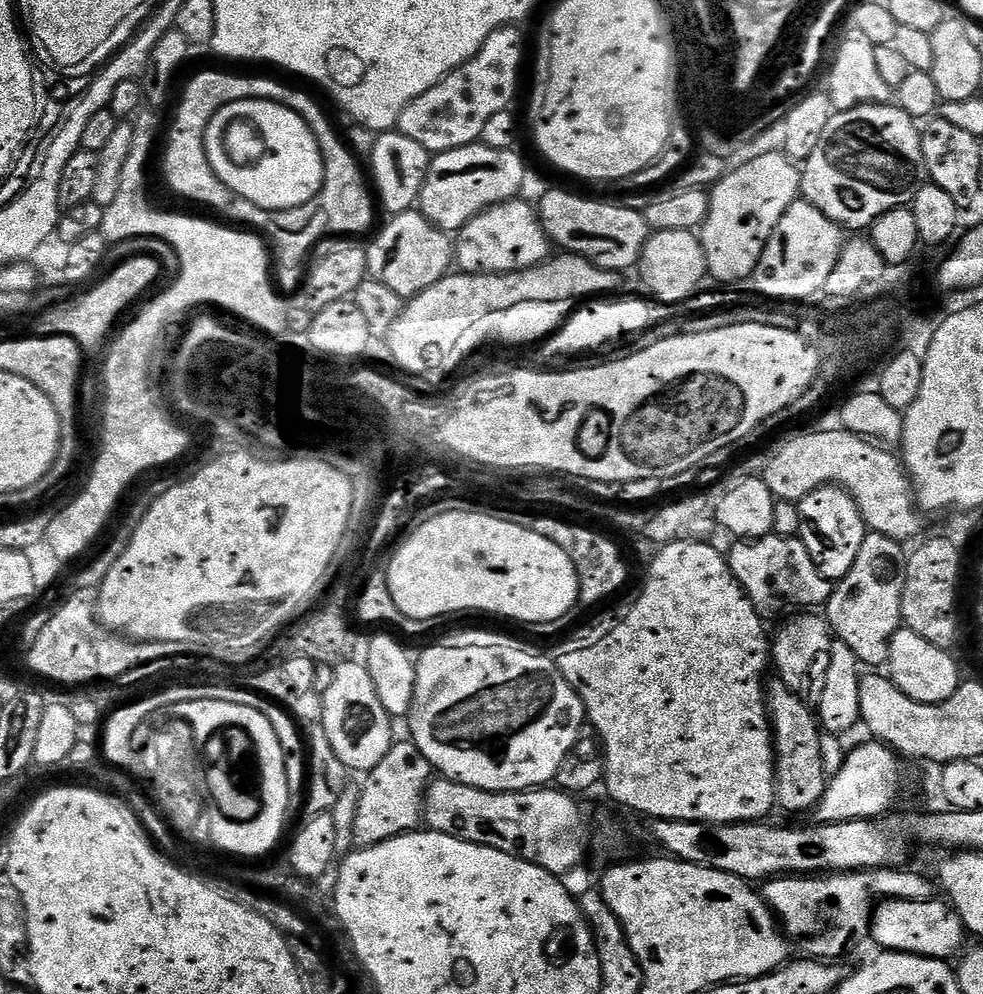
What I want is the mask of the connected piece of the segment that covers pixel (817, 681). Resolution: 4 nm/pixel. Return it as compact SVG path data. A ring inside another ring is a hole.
M808 610L803 614L796 614L793 620L785 619L776 636L770 640L770 660L774 665L775 675L794 694L798 694L809 702L819 702L822 690L826 690L826 674L830 671L832 657L832 642L834 633L823 615Z

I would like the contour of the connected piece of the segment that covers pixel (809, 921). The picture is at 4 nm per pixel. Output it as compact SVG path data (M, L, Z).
M907 867L871 868L861 872L829 872L814 876L781 876L767 881L763 885L762 895L768 907L772 909L783 931L793 941L800 943L805 957L836 962L848 948L852 939L860 940L867 937L874 915L874 905L881 900L909 900L910 902L926 902L937 895L938 888L920 872L907 872Z

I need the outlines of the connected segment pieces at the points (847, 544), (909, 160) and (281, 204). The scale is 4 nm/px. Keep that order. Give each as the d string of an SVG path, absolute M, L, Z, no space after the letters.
M824 484L818 490L806 494L806 498L798 502L798 507L798 538L806 546L806 550L810 550L810 558L814 558L814 566L818 566L821 574L830 581L840 581L843 576L850 574L850 566L854 566L854 558L858 558L858 550L862 550L866 535L866 525L856 500L845 488Z
M895 103L860 104L845 112L836 112L830 118L830 122L826 122L826 130L822 130L822 138L814 154L810 154L810 158L803 161L800 174L800 196L818 210L822 210L826 218L830 218L845 230L871 229L872 223L879 216L895 208L911 205L912 199L916 197L924 172L920 133L921 129L917 121Z
M243 100L222 106L222 110L210 118L210 126L206 126L204 145L214 174L218 174L233 197L248 200L273 214L288 214L301 208L319 194L324 181L324 155L320 152L316 135L298 113L272 100Z

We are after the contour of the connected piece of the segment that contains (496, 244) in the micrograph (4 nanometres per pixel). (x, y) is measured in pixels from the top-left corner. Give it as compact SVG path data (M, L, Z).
M524 198L507 200L478 214L465 228L461 228L454 240L454 264L462 272L520 272L549 259L550 241L540 225L537 209L532 208Z

